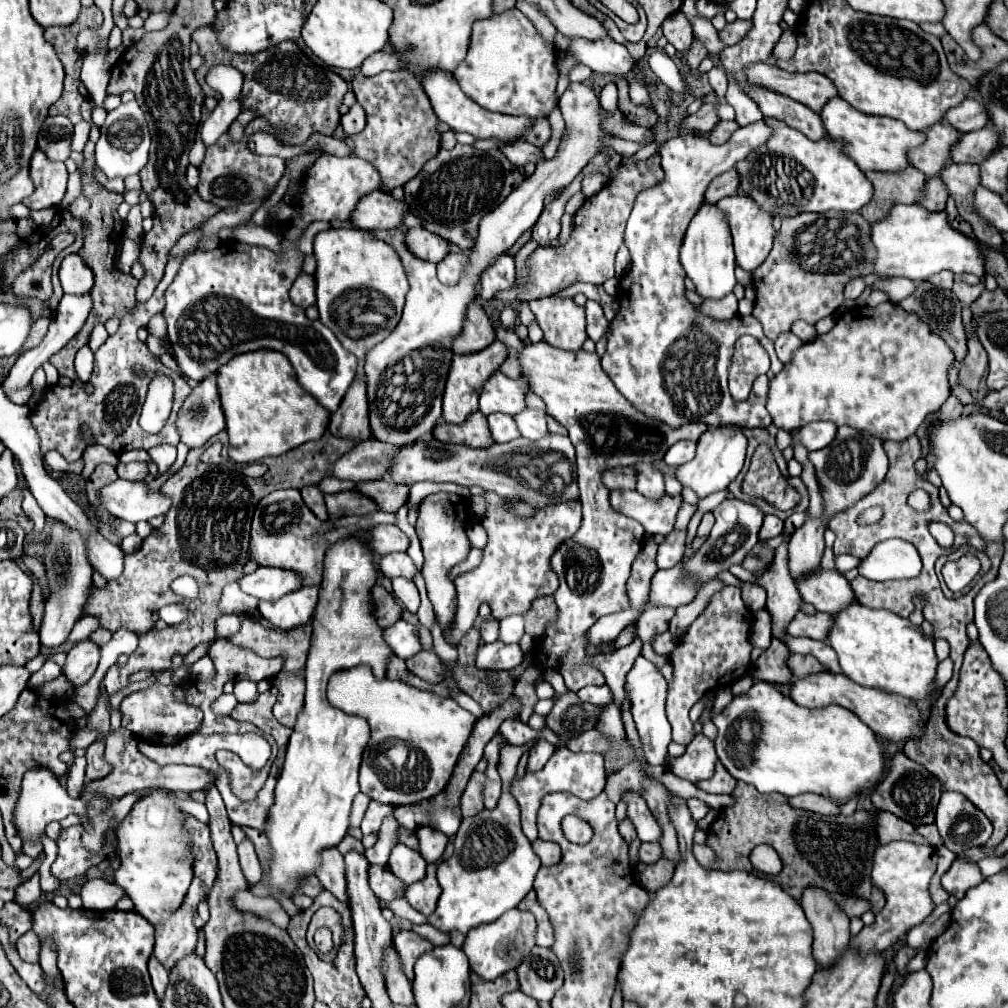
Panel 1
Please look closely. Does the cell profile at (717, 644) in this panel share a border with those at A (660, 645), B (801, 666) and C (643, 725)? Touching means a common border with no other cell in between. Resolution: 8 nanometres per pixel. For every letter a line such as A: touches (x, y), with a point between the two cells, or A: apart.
A: touches (673, 650)
B: apart
C: touches (665, 712)

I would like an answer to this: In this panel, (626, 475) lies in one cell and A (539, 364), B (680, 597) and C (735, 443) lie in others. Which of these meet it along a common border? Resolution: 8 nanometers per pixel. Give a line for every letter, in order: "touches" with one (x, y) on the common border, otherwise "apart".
A: touches (611, 467)
B: apart
C: apart

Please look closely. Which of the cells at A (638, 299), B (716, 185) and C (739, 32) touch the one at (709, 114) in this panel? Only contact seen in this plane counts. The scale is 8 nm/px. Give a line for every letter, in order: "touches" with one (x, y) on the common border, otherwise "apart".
A: touches (693, 132)
B: apart
C: apart

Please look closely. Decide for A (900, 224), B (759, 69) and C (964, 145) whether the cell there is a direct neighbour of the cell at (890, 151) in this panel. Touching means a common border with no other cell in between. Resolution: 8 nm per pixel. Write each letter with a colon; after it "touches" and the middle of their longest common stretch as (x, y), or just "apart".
A: apart
B: touches (826, 101)
C: apart

